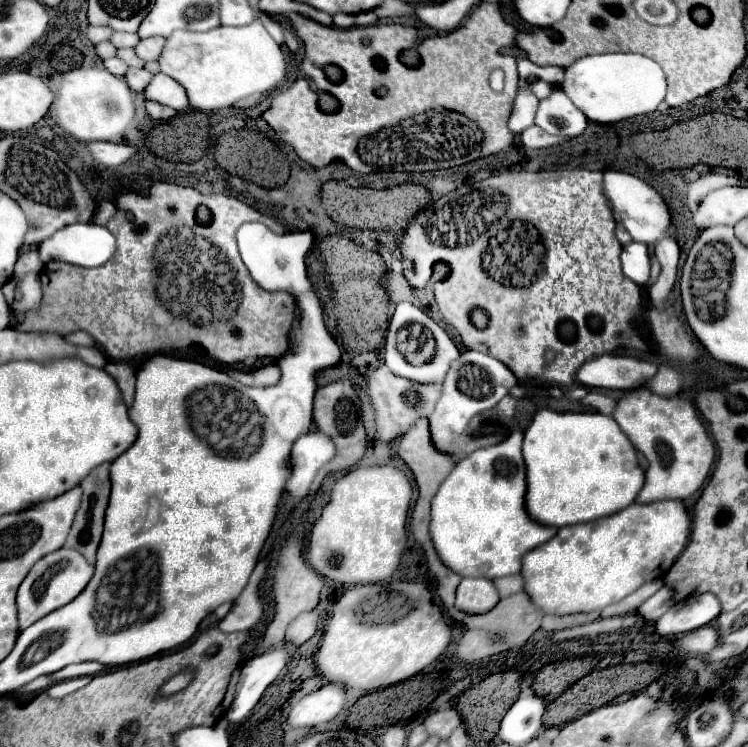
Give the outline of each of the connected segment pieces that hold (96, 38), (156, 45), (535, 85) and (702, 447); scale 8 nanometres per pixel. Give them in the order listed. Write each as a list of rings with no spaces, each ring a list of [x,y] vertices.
[[[88,27],[88,39],[96,45],[100,41],[108,41],[108,37],[112,35],[114,31],[112,29],[106,29],[106,27]]]
[[[164,37],[142,39],[134,51],[142,61],[156,61],[160,57],[160,49],[164,47],[164,41],[166,41]]]
[[[536,79],[536,81],[528,83],[528,89],[530,89],[538,99],[546,99],[546,97],[550,97],[550,93],[552,93],[552,85],[546,83],[546,81],[542,81],[542,79]]]
[[[638,387],[618,401],[618,405],[614,409],[614,419],[620,425],[620,429],[626,433],[630,443],[650,463],[650,467],[646,469],[644,487],[640,489],[636,503],[654,503],[654,501],[664,501],[664,499],[680,499],[682,501],[682,499],[694,495],[702,487],[702,483],[704,483],[704,479],[712,467],[712,461],[714,461],[714,443],[708,437],[702,421],[696,415],[696,409],[690,401],[686,401],[678,395],[666,399],[666,397],[650,393],[644,387]]]

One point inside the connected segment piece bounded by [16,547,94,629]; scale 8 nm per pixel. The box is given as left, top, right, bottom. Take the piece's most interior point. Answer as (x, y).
(56, 579)

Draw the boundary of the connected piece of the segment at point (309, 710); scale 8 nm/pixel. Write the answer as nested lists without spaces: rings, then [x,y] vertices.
[[[324,685],[318,691],[302,697],[288,715],[290,727],[316,727],[332,721],[346,705],[346,693],[342,685]]]

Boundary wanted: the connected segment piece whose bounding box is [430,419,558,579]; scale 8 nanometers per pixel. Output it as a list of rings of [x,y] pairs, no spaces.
[[[516,419],[512,421],[514,421],[514,429],[506,441],[486,447],[486,449],[478,449],[466,459],[462,459],[452,469],[452,473],[444,479],[436,497],[432,499],[432,519],[430,519],[432,543],[436,547],[440,561],[454,573],[460,573],[462,577],[494,579],[494,577],[504,577],[504,575],[518,575],[520,557],[528,553],[528,549],[536,549],[536,545],[542,545],[544,541],[548,541],[548,537],[554,537],[558,531],[552,527],[544,527],[526,515],[526,509],[524,509],[526,469],[524,469],[524,459],[520,453],[524,431],[516,423]]]

